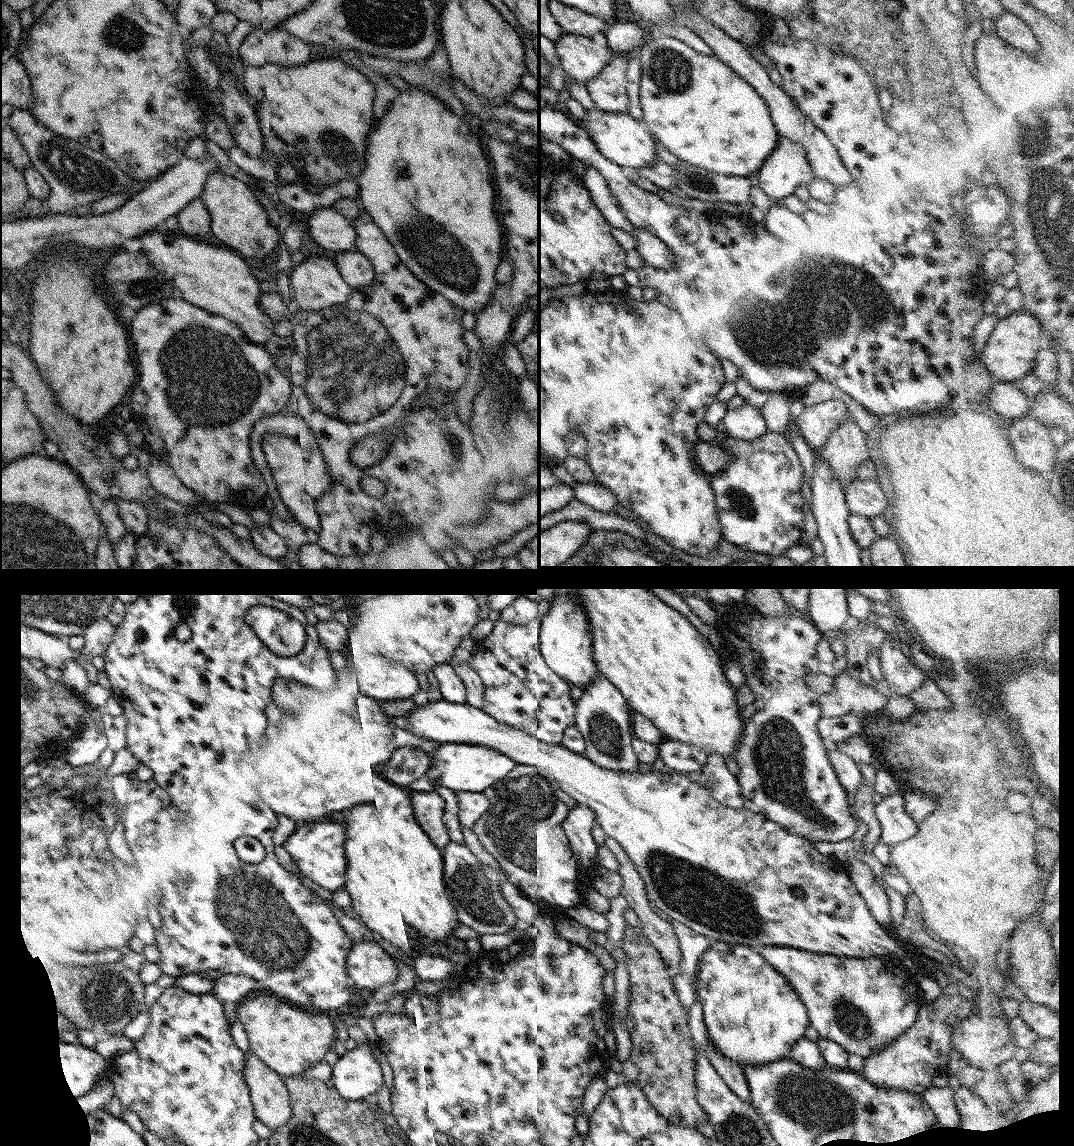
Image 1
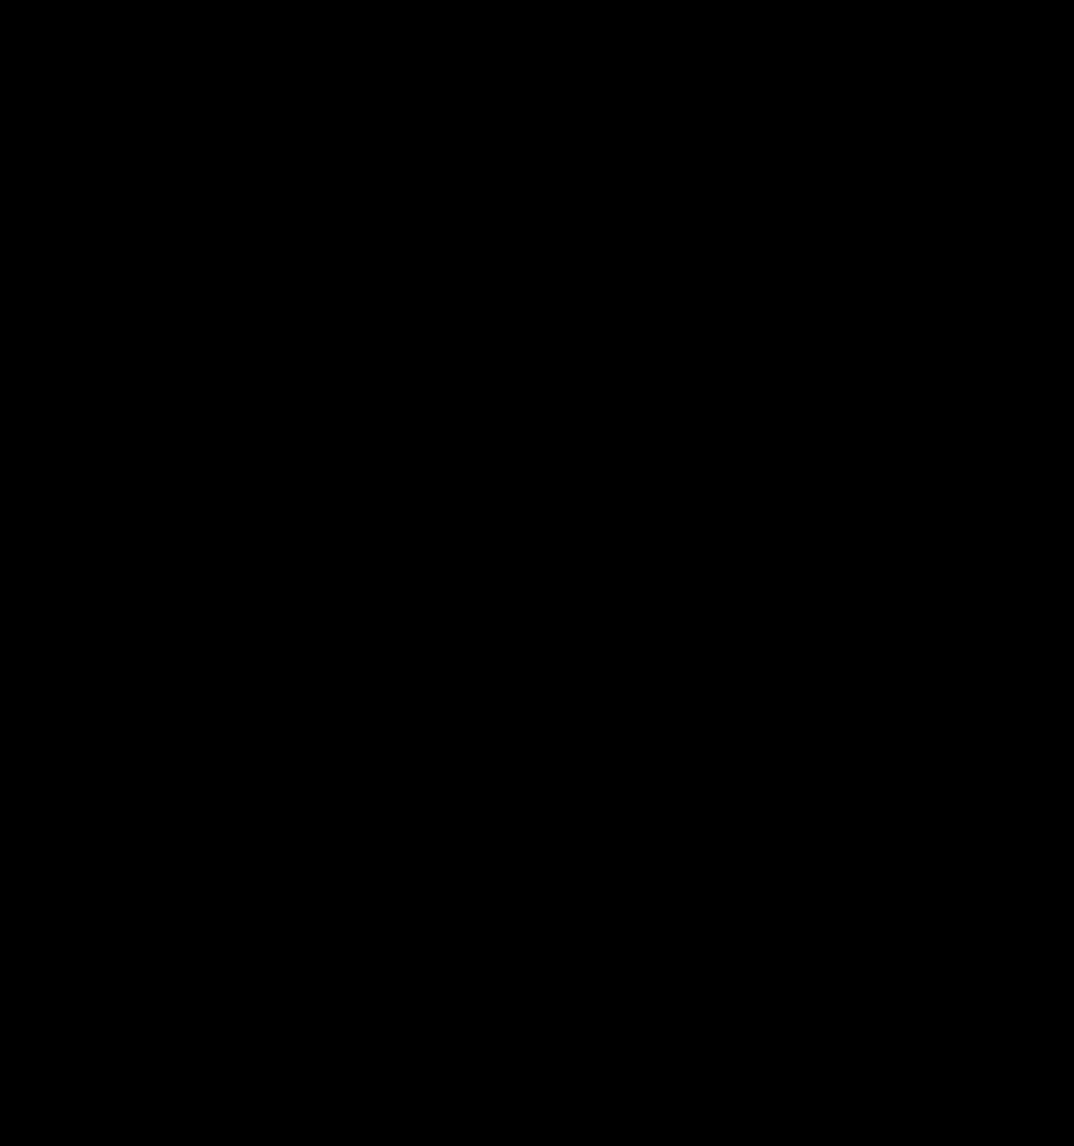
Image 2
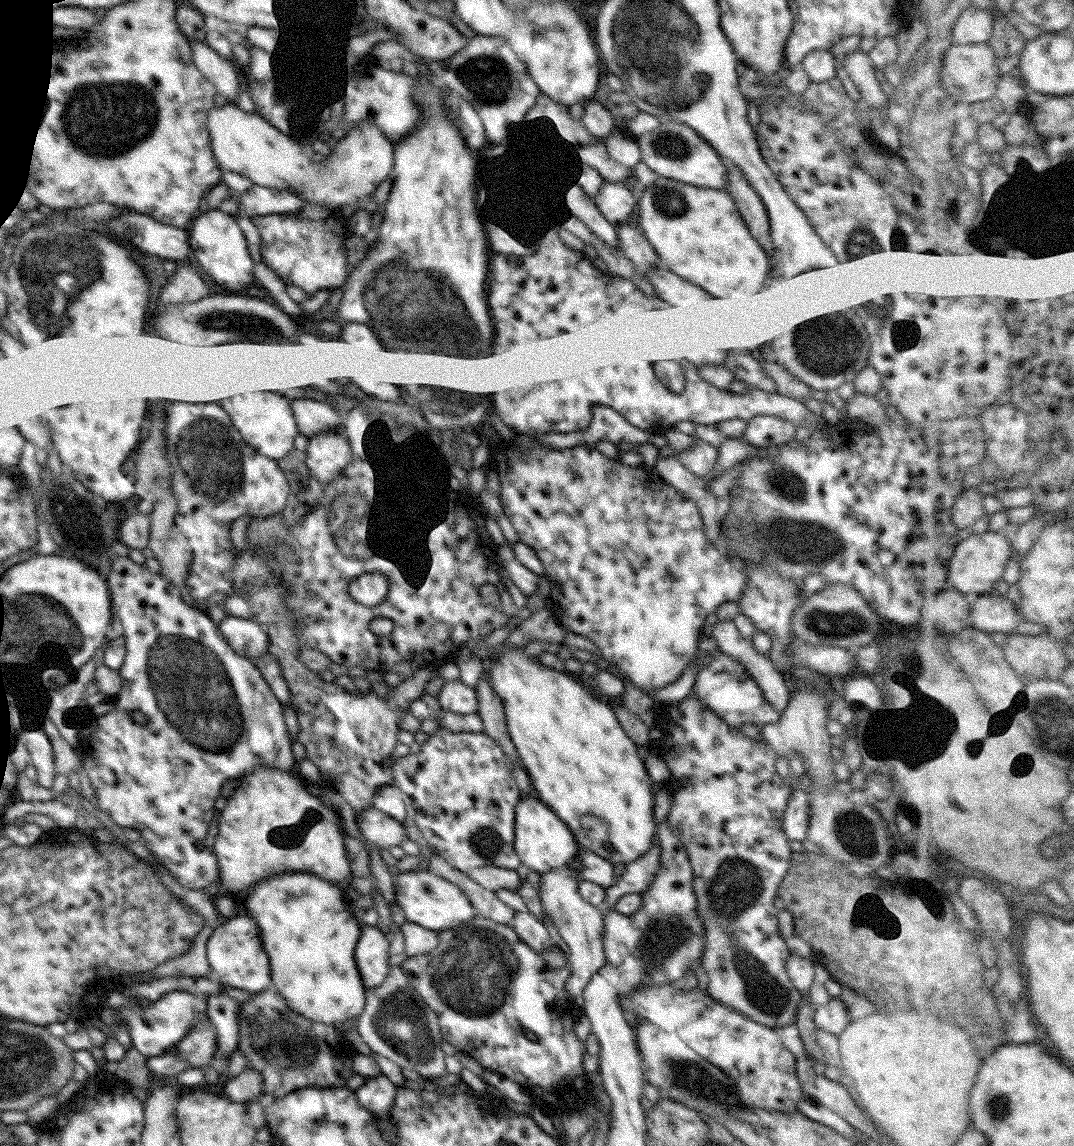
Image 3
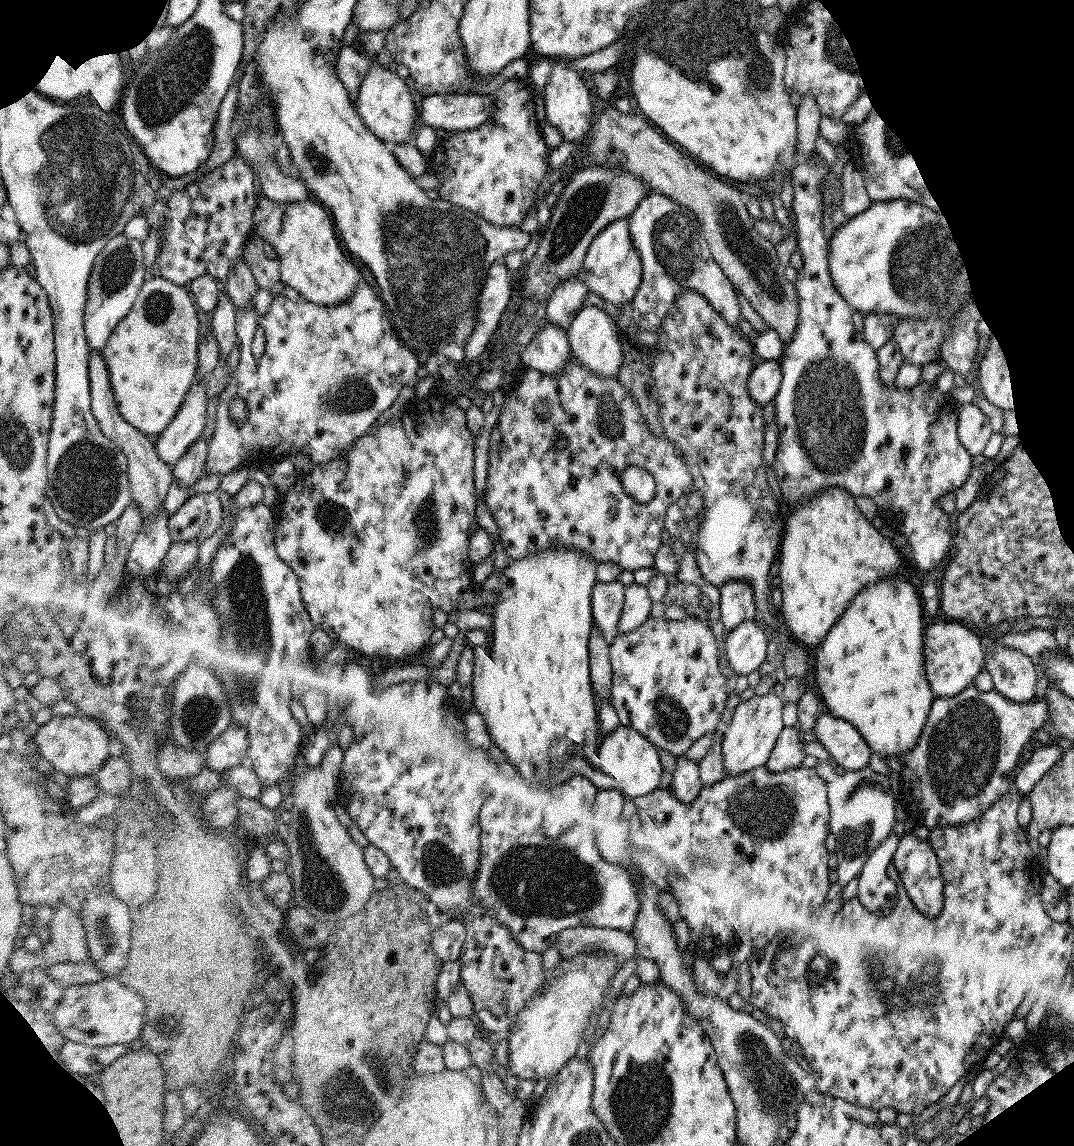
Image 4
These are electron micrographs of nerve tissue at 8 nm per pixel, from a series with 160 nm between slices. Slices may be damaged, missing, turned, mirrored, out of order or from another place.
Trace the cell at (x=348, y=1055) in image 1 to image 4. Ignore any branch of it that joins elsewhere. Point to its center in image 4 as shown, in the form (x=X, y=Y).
(x=1072, y=853)

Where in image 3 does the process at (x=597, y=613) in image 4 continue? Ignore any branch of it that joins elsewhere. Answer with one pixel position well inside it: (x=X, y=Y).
(x=456, y=697)

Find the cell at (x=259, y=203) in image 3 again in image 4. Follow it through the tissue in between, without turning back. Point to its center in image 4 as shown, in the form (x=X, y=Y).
(x=455, y=113)

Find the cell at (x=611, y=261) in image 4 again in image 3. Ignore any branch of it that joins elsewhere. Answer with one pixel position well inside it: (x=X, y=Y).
(x=266, y=420)

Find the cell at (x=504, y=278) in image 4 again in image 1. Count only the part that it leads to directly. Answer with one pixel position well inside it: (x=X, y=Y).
(x=328, y=227)

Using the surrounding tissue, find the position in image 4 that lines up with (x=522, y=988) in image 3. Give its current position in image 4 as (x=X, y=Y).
(x=732, y=849)

